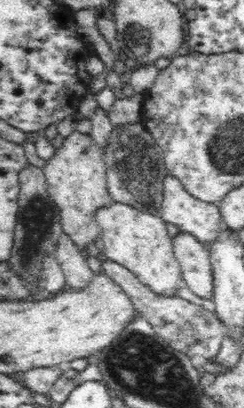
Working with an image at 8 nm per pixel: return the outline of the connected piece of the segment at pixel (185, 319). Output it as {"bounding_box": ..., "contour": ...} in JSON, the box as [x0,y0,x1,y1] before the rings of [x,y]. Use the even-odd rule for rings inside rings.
{"bounding_box":[102,260,228,359],"contour":[[[102,260],[102,272],[110,276],[130,298],[133,306],[153,328],[155,332],[165,339],[174,349],[180,350],[189,356],[200,355],[206,359],[214,358],[222,347],[222,341],[228,333],[228,328],[217,318],[217,315],[204,307],[178,296],[166,297],[154,293],[144,285],[129,269],[123,265]]]}

